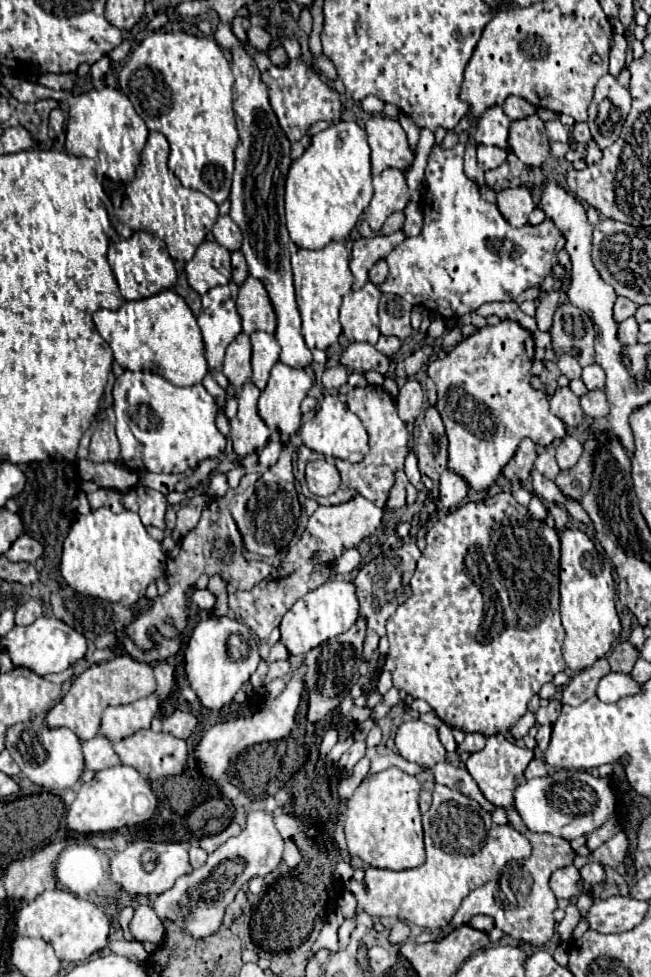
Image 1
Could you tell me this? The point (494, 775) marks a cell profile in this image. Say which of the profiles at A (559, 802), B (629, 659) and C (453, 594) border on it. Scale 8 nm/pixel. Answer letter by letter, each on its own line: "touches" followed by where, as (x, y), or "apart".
A: touches (514, 791)
B: apart
C: touches (494, 734)

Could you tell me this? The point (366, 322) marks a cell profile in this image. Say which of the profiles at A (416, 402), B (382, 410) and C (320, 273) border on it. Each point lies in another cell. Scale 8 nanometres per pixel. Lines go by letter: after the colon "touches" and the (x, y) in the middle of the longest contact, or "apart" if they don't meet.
A: apart
B: apart
C: touches (339, 312)

